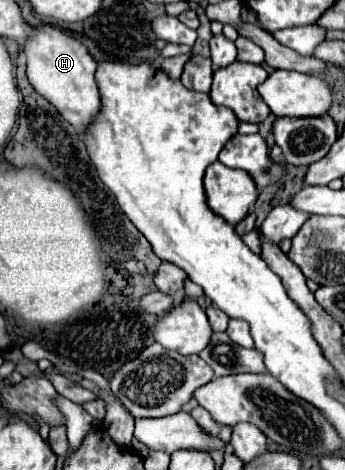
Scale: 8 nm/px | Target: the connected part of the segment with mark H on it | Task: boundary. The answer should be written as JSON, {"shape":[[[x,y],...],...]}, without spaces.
{"shape":[[[45,24],[35,30],[35,36],[31,42],[27,42],[27,50],[23,52],[27,56],[27,78],[31,86],[41,96],[45,96],[59,110],[59,114],[63,114],[63,118],[83,136],[103,106],[95,80],[97,62],[91,58],[87,48],[79,40],[63,34],[57,26]]]}

